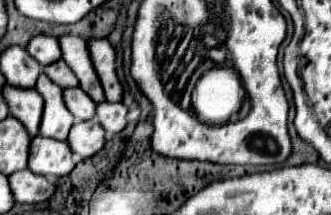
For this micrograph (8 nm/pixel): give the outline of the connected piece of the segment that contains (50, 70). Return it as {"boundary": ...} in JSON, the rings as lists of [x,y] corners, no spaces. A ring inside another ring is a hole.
{"boundary":[[[59,61],[59,63],[51,63],[45,67],[45,73],[47,77],[57,83],[59,87],[67,89],[67,87],[77,87],[79,85],[79,79],[75,79],[75,73],[71,71],[71,67],[67,67],[65,61]]]}

